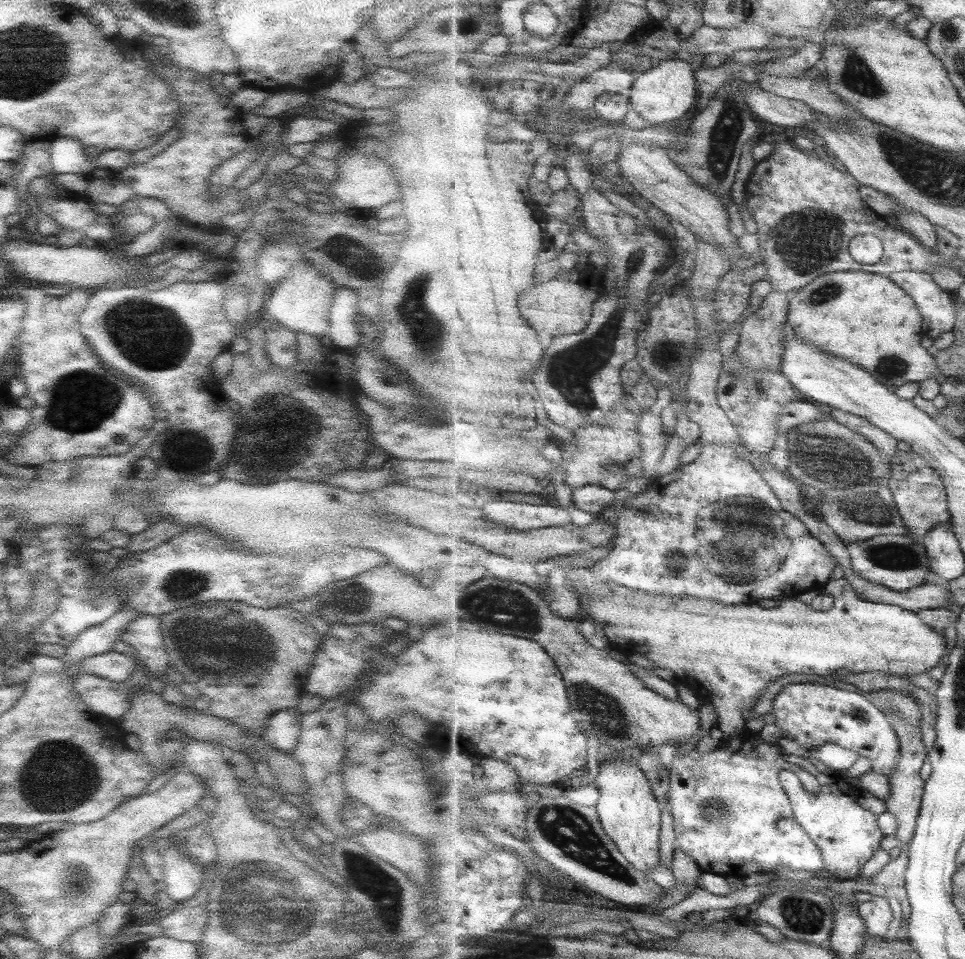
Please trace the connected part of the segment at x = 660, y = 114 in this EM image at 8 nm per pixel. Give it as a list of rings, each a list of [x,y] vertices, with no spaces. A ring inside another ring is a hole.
[[[679,59],[661,61],[657,66],[639,75],[630,96],[632,109],[646,122],[647,126],[661,125],[679,121],[683,114],[696,104],[698,85],[695,70],[689,62]]]

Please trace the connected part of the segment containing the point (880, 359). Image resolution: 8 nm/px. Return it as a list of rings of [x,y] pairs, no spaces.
[[[835,272],[825,274],[807,287],[800,289],[791,299],[788,324],[807,344],[831,352],[831,356],[843,356],[843,360],[855,360],[867,372],[874,373],[888,386],[903,386],[905,382],[927,379],[945,382],[948,377],[939,370],[932,349],[921,346],[923,315],[918,304],[907,290],[899,287],[891,278],[869,272]]]

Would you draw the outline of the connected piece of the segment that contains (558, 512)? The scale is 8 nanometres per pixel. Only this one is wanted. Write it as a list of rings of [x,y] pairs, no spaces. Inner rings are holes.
[[[491,500],[491,504],[483,507],[486,519],[498,525],[528,531],[538,528],[555,526],[565,527],[574,523],[570,518],[570,512],[559,506],[536,505],[517,502],[503,502],[503,500]]]

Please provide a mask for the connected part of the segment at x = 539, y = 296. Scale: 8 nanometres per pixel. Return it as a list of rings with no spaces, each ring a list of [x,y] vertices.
[[[578,269],[565,270],[559,278],[535,284],[535,288],[521,294],[519,308],[523,316],[527,316],[527,322],[537,332],[549,333],[556,337],[579,334],[586,330],[594,314],[594,304],[598,302],[602,294],[591,290],[589,286],[579,284],[577,272]]]

